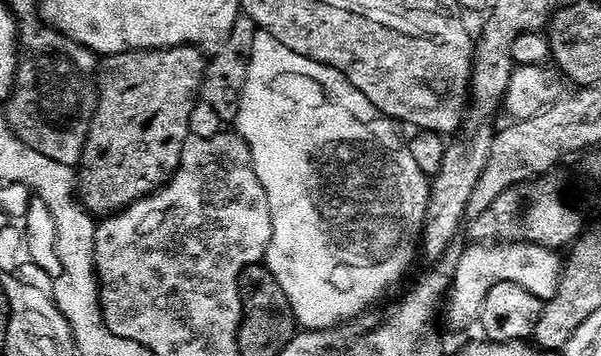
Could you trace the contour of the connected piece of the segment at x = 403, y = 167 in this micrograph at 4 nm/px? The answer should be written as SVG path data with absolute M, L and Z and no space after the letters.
M258 30L255 31L248 74L242 87L242 97L238 103L236 117L237 135L250 151L250 161L256 170L256 178L260 178L260 186L264 186L264 194L268 194L268 210L272 218L272 238L266 247L264 263L266 269L280 282L280 290L288 298L292 306L295 321L306 330L331 330L341 320L350 320L358 316L373 300L378 300L406 271L414 260L414 252L419 251L422 223L426 217L426 203L430 193L428 177L421 172L420 166L413 158L411 145L398 133L399 125L385 116L340 70L328 66L324 62L316 62L312 58L304 58L304 54L296 54L296 50L288 50L284 42L276 42L272 34Z

